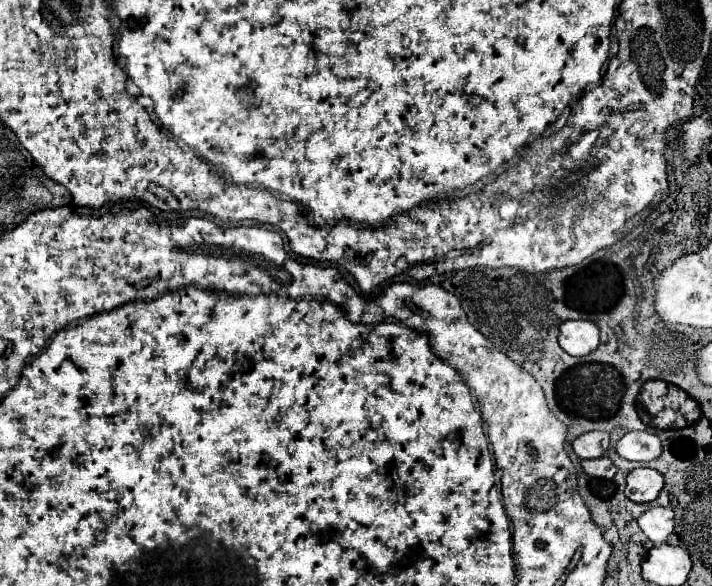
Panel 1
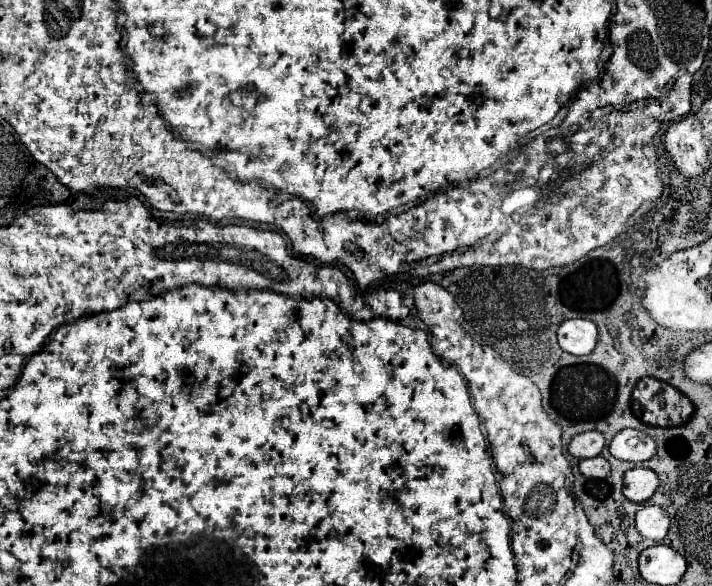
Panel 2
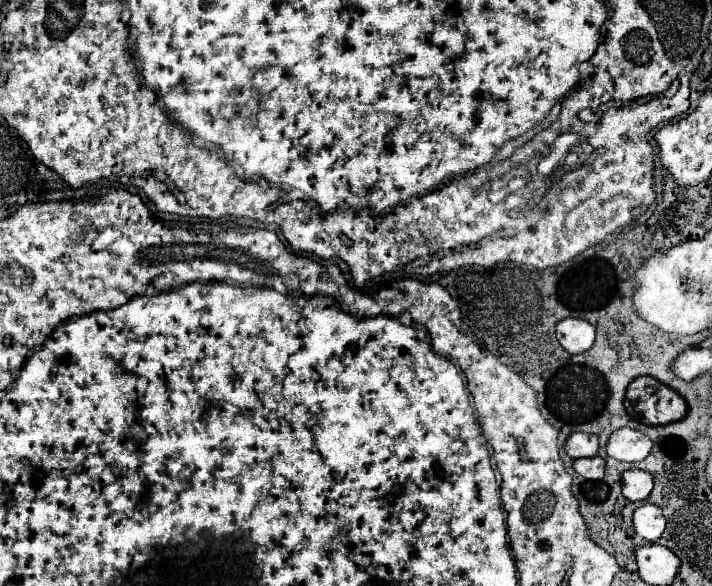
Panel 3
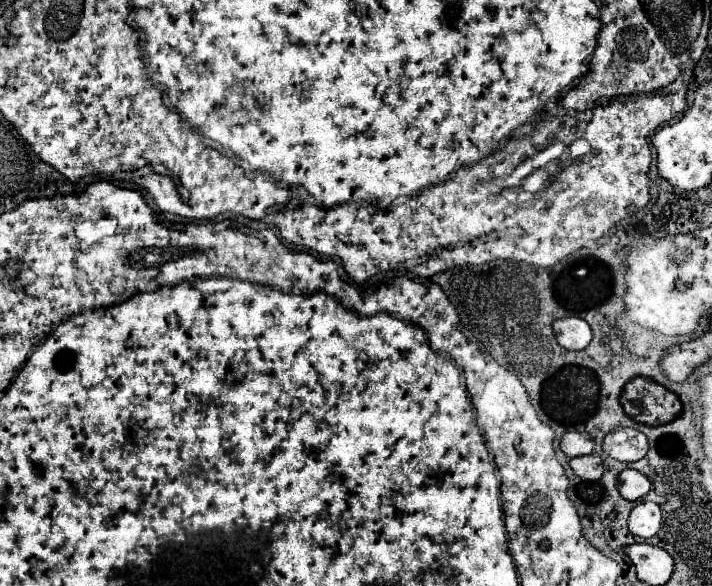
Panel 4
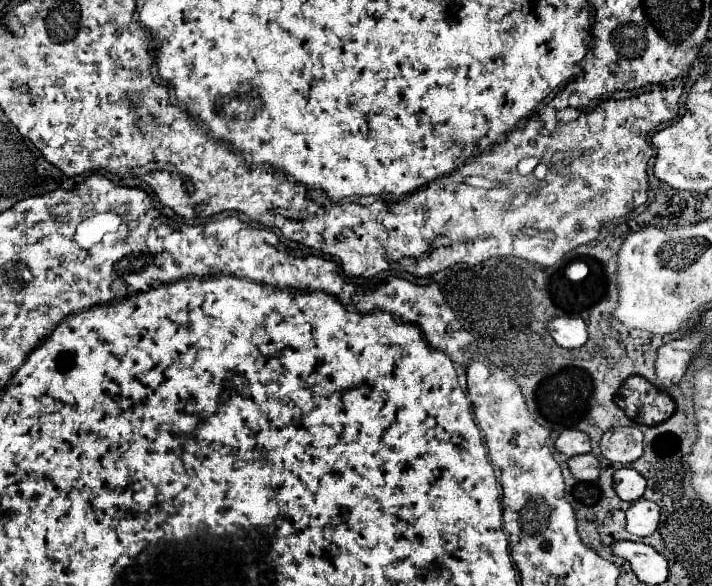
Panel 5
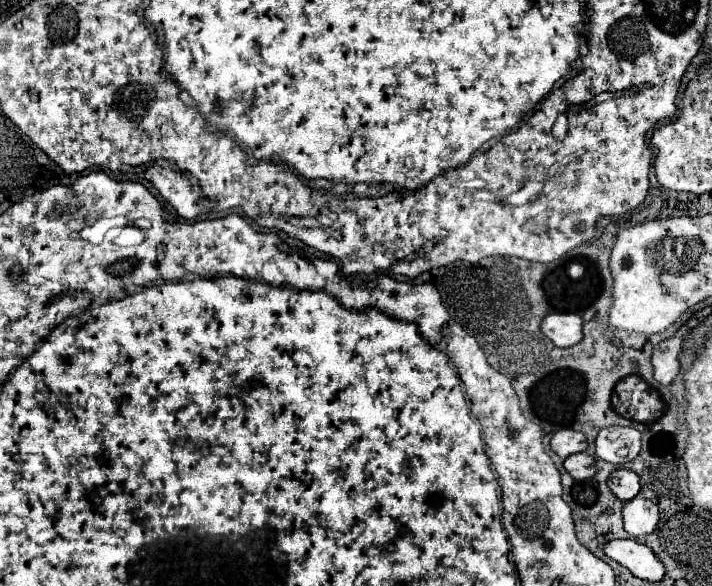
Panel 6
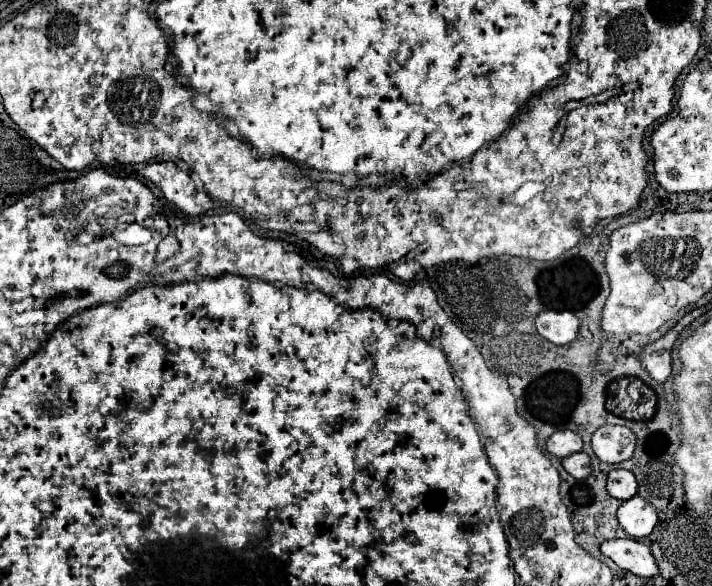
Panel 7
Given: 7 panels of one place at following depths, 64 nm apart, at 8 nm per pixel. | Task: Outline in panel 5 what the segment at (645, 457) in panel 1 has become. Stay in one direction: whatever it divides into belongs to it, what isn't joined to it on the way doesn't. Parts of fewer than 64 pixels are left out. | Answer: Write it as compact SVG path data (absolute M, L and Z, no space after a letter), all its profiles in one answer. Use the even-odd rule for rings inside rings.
M616 426L604 432L600 450L610 462L630 464L644 454L644 434L638 426Z

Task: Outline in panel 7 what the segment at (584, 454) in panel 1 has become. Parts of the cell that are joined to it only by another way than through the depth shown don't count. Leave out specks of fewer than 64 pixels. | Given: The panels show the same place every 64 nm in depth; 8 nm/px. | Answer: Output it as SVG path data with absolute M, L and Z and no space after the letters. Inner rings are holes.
M558 430L554 432L548 442L546 442L546 450L558 458L566 458L574 452L580 452L582 450L582 438L578 432L572 432L572 430Z

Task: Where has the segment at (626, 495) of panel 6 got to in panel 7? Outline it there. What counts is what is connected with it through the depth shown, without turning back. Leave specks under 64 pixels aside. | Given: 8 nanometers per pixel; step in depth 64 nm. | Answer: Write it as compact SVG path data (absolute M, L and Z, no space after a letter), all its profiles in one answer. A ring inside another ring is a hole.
M612 470L608 474L608 494L616 500L630 500L632 496L636 496L638 484L632 472L628 470Z

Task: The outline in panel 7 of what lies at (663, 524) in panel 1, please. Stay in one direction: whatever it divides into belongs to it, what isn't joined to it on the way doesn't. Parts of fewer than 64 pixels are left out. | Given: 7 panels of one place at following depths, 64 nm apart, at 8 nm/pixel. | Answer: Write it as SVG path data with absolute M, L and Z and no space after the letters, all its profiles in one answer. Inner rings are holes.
M634 496L618 508L618 522L632 538L644 538L654 530L658 514L648 500Z

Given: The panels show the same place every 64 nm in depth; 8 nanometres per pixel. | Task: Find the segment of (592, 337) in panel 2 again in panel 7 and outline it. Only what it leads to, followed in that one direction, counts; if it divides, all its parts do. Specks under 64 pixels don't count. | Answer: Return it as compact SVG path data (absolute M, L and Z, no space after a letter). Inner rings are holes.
M546 310L546 312L538 314L536 328L538 328L540 336L550 340L552 344L564 346L578 338L580 320L576 318L574 312L568 312L568 310L564 310L564 312Z

